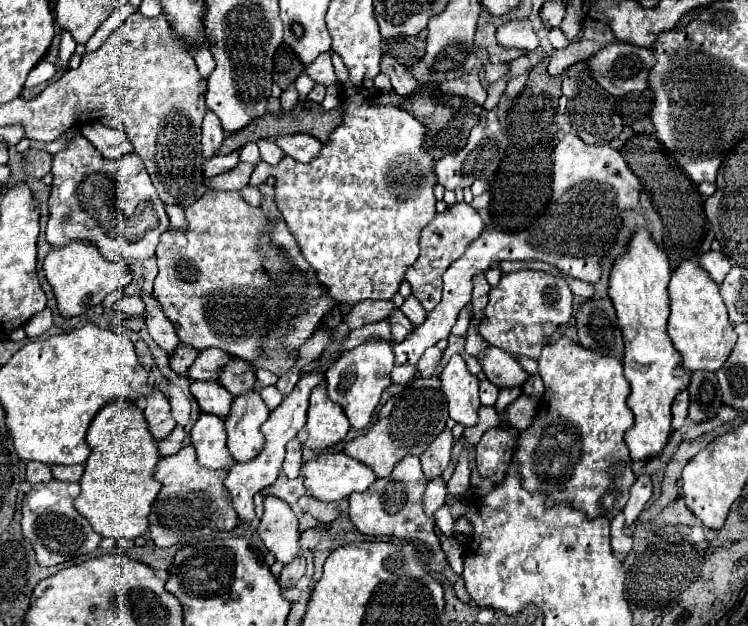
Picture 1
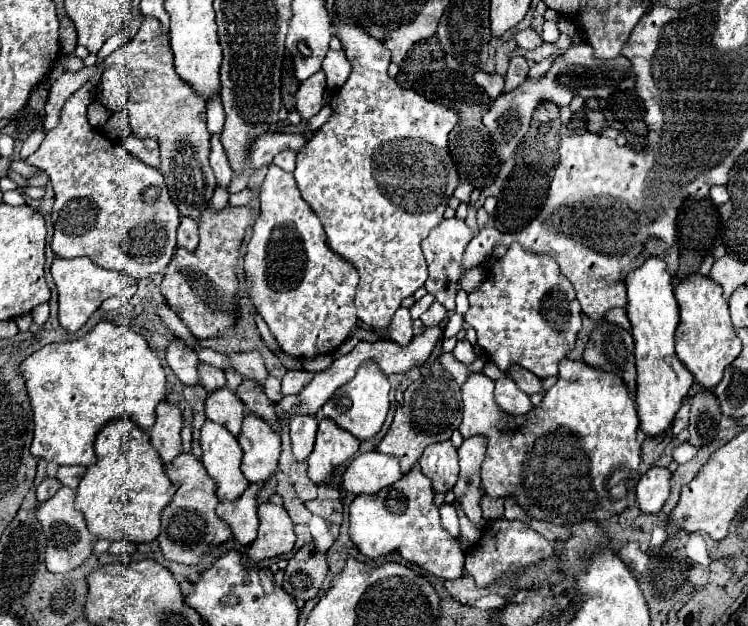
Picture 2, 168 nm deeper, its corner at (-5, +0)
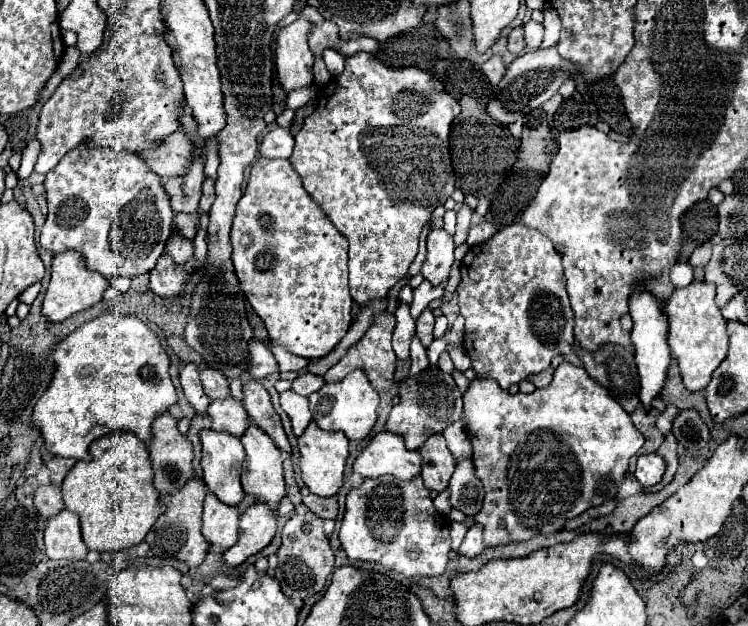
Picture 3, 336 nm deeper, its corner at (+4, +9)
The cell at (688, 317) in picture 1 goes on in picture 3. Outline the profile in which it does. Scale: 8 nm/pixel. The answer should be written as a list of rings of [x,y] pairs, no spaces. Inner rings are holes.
[[[692,281],[688,287],[678,287],[670,295],[664,311],[670,321],[668,345],[672,357],[678,361],[680,375],[684,385],[690,391],[702,391],[710,383],[712,373],[724,361],[728,353],[728,333],[726,319],[720,313],[720,307],[714,301],[714,287],[708,283]]]

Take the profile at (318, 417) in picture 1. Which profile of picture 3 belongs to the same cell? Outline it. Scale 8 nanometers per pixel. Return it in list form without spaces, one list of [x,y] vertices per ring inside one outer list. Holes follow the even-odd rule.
[[[310,423],[308,429],[298,437],[298,449],[300,449],[300,473],[304,485],[320,497],[332,497],[342,487],[342,475],[344,475],[344,463],[348,457],[348,437],[342,431],[324,431],[316,427],[316,423]]]

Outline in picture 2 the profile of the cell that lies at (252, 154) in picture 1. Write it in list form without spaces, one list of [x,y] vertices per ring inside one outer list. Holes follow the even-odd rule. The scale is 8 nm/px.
[[[269,164],[269,172],[259,190],[259,200],[261,212],[253,224],[253,234],[245,254],[245,280],[249,296],[285,354],[295,358],[331,354],[357,328],[357,314],[353,304],[359,284],[357,268],[329,248],[321,220],[301,198],[293,174],[277,168],[275,164]]]

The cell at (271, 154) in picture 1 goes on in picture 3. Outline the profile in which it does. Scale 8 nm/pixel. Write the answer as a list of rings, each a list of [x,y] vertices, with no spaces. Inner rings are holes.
[[[276,127],[274,131],[270,131],[262,143],[260,143],[260,155],[262,157],[276,157],[276,159],[290,159],[294,151],[294,137],[290,133],[290,129],[286,127]]]

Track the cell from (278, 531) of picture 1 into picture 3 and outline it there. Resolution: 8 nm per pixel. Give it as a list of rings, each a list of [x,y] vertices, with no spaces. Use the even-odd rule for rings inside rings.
[[[256,501],[240,517],[240,527],[242,529],[240,529],[238,543],[224,553],[224,559],[230,567],[238,567],[250,555],[256,555],[258,551],[262,551],[276,535],[278,519],[276,519],[276,513],[268,507],[268,503]]]

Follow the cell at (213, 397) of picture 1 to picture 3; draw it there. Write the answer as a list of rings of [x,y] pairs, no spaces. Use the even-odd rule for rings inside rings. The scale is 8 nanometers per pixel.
[[[234,397],[212,399],[206,413],[212,419],[212,429],[226,431],[236,437],[240,437],[246,431],[246,427],[250,425],[248,415],[242,407],[242,401],[238,401]]]

